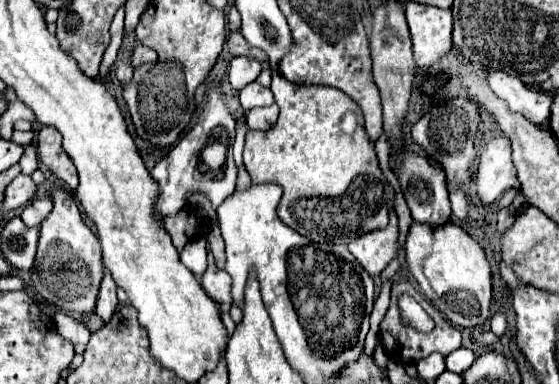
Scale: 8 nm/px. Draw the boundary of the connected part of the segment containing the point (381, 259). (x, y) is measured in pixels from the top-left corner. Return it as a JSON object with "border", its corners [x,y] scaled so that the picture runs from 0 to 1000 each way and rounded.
{"border":[[[701,547],[698,583],[687,599],[669,599],[665,609],[648,609],[637,630],[623,635],[623,651],[648,688],[662,719],[676,719],[705,672],[712,672],[712,568]]]}

